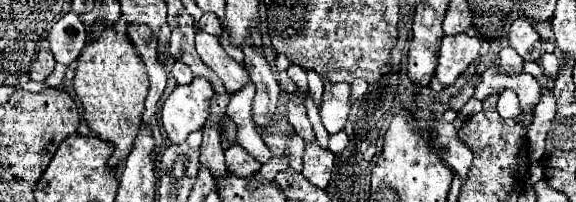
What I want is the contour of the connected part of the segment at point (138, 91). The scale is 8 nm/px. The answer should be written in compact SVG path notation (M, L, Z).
M98 22L92 28L92 42L80 52L82 56L78 58L78 66L76 66L76 76L74 76L74 92L78 96L78 100L82 102L84 108L84 118L86 124L92 132L98 134L98 138L114 144L114 154L108 160L108 166L116 168L132 150L134 146L134 138L140 130L142 124L142 112L144 112L144 98L148 92L148 74L146 74L146 66L140 58L140 54L136 52L134 44L130 42L128 36L118 34L114 28L102 28Z

